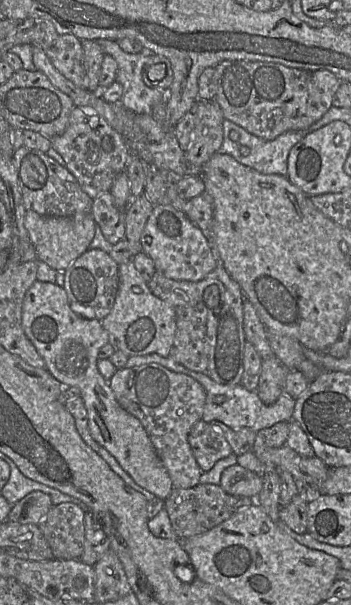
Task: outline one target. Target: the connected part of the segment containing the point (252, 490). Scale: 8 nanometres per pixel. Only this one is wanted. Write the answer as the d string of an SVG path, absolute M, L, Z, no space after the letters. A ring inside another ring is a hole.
M235 464L224 471L220 485L237 497L257 499L263 487L263 476Z

